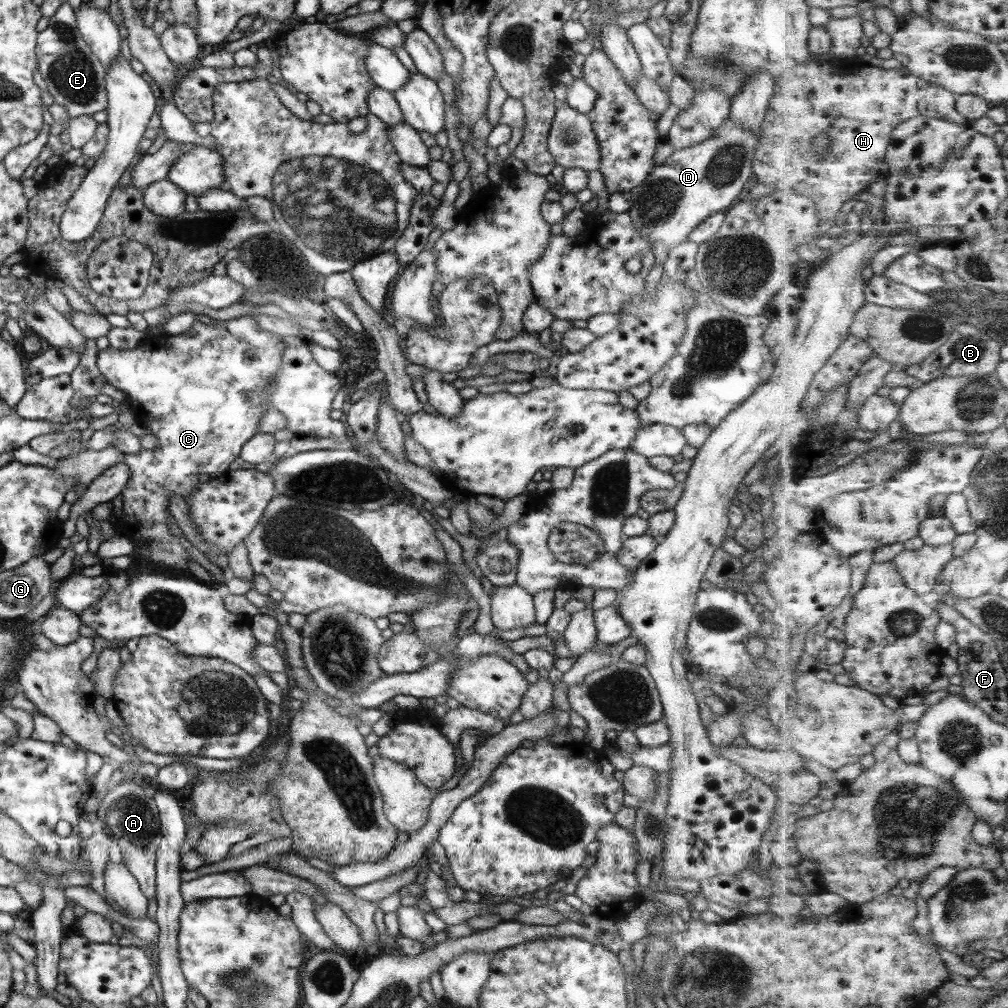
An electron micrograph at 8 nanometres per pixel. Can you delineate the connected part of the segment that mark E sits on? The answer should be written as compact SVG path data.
M61 3L48 18L46 28L37 33L34 48L37 70L54 102L66 110L69 118L92 115L106 105L105 68L89 50L74 22L73 8Z

